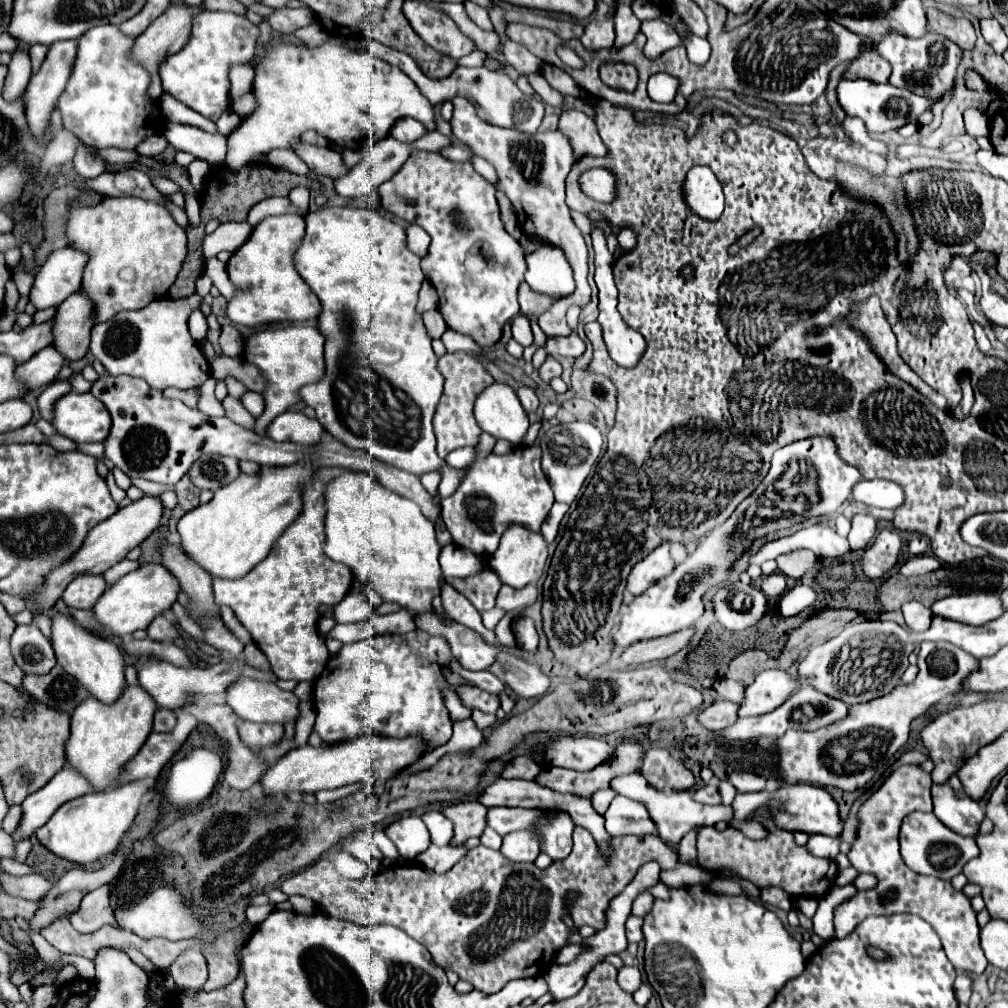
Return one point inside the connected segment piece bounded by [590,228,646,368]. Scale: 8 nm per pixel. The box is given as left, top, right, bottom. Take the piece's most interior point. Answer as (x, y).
(626, 347)

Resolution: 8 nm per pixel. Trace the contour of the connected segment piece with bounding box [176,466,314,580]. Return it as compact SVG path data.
M288 466L288 470L262 470L256 476L240 474L236 482L214 492L208 504L184 514L178 522L182 552L204 568L212 578L242 578L266 558L268 550L300 514L300 486L314 474L304 466Z

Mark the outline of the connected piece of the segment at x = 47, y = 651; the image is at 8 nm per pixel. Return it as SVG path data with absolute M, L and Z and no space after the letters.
M16 626L10 640L12 656L26 674L46 674L56 664L52 644L42 636L38 626Z

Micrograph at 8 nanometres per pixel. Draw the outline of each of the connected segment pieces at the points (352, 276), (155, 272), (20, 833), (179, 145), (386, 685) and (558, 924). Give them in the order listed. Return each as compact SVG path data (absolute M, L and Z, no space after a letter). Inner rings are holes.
M320 208L306 216L306 236L294 256L294 262L304 282L312 288L312 292L318 294L322 302L318 330L326 336L326 372L318 382L300 388L302 402L316 410L316 418L332 438L352 448L364 448L374 458L390 466L408 470L412 474L440 472L442 478L438 486L438 496L448 498L450 494L454 494L466 478L470 466L452 468L436 454L432 416L440 402L444 380L442 374L436 370L438 358L432 352L430 338L422 324L422 316L416 312L418 290L424 282L424 274L420 270L420 256L416 256L408 248L406 228L368 208ZM384 384L392 388L390 398L388 394L384 394L384 388L380 388ZM352 404L366 404L368 414L364 414L364 420L360 418L358 408L356 414L350 410ZM346 418L356 424L348 426Z
M108 198L96 206L72 206L66 222L68 246L84 252L88 256L82 290L88 294L94 310L94 322L106 322L120 310L136 310L148 306L152 300L160 300L160 294L168 290L186 258L186 232L180 228L170 212L156 202L142 198Z
M64 766L44 788L30 794L22 802L22 818L16 832L12 834L12 840L20 842L24 838L30 838L36 828L44 826L50 820L58 806L90 792L92 786L88 786L88 782L84 782L84 778L76 774L76 770Z
M166 122L162 136L176 150L190 152L196 158L204 158L210 164L222 164L226 158L226 136L208 134L196 126Z
M424 630L400 636L376 634L362 642L344 644L314 682L314 732L324 744L346 742L362 734L380 734L390 738L420 736L426 754L444 746L448 742L448 708L442 690L456 692L468 710L496 714L500 708L500 696L494 692L472 684L452 686L444 676L450 662L456 662L450 644L442 636L432 636Z
M578 826L574 828L574 848L568 858L552 862L546 870L540 870L534 864L514 864L506 860L500 852L490 848L472 848L466 858L454 864L446 874L428 874L422 866L410 862L406 866L380 870L376 874L368 874L362 880L350 880L332 870L332 864L326 858L316 860L306 870L286 878L282 882L282 892L286 896L300 894L310 898L324 914L356 922L360 926L370 924L390 924L406 934L410 934L416 942L420 942L430 954L432 960L444 970L452 970L460 976L460 980L470 982L476 990L484 994L494 994L504 988L510 980L516 978L532 978L544 974L560 948L566 946L568 926L564 924L564 916L572 916L576 926L588 924L596 930L604 926L604 906L608 906L610 898L620 894L636 876L638 868L646 862L656 860L662 870L670 870L678 864L678 854L668 848L658 836L614 836L610 838L610 854L608 858L600 852L592 834ZM574 892L574 900L566 904L566 896Z

